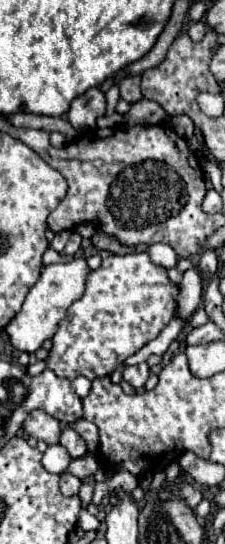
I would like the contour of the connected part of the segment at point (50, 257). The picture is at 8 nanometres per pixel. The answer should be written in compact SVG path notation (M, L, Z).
M49 247L47 251L45 251L45 255L43 255L43 265L51 265L51 263L66 263L71 261L73 256L69 255L59 255L53 247Z

